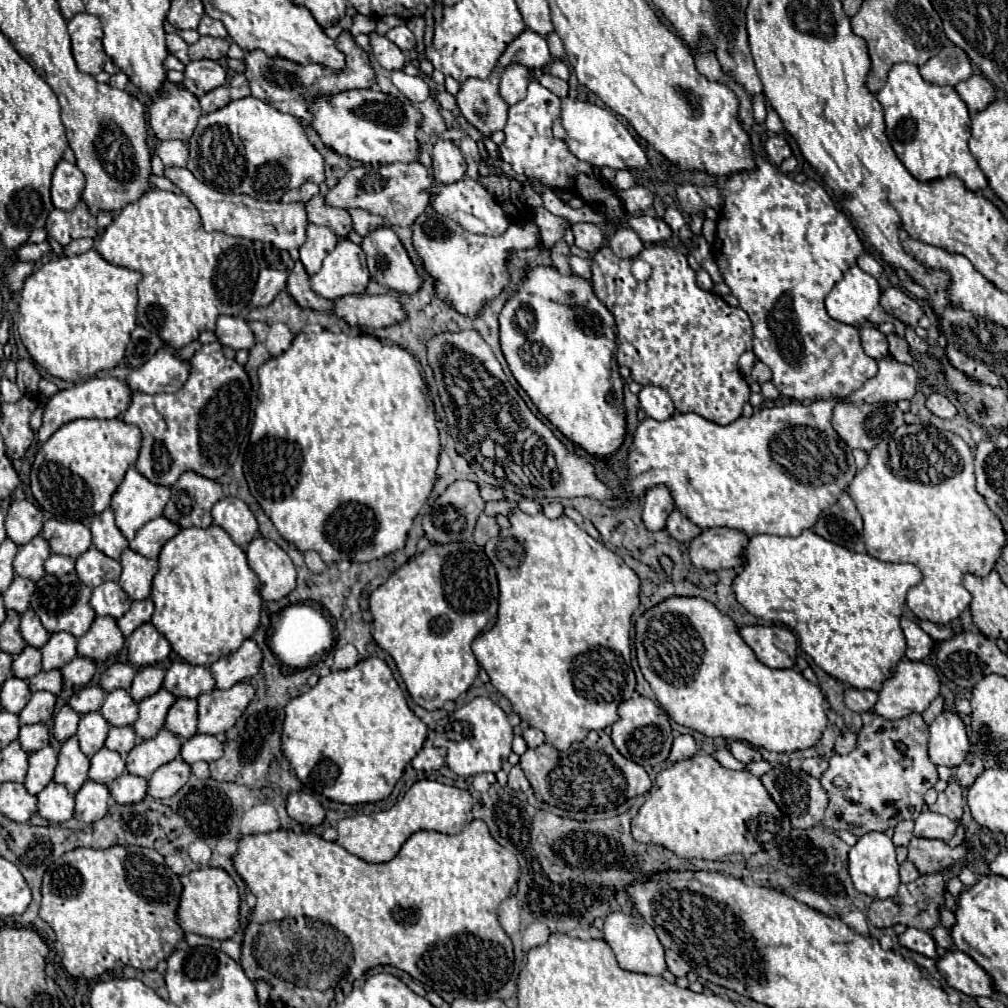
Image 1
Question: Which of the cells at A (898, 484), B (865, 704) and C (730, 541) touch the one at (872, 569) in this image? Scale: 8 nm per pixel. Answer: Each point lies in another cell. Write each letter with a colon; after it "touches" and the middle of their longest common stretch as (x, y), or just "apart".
A: touches (900, 562)
B: touches (862, 688)
C: touches (740, 554)

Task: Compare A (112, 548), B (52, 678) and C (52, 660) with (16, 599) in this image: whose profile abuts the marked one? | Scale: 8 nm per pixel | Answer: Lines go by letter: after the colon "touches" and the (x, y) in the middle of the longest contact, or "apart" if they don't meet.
A: apart
B: apart
C: apart

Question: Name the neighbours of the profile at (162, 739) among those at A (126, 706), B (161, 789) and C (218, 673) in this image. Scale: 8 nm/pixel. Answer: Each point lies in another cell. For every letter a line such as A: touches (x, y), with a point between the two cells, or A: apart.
A: apart
B: touches (163, 764)
C: apart

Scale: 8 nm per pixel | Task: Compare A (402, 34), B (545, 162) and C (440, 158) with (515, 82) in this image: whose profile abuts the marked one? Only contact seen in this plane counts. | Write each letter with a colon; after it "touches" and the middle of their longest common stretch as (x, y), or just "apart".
A: apart
B: touches (526, 93)
C: apart

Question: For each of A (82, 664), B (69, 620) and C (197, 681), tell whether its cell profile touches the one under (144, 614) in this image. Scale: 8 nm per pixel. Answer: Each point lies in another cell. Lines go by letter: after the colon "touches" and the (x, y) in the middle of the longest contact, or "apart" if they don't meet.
A: apart
B: apart
C: apart

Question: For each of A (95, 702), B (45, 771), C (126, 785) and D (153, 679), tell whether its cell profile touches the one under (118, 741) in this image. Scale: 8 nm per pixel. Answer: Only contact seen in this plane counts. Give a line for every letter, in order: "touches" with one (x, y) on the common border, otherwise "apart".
A: apart
B: apart
C: apart
D: apart

